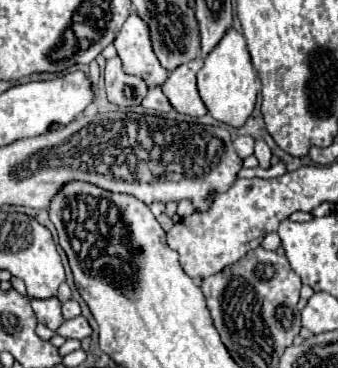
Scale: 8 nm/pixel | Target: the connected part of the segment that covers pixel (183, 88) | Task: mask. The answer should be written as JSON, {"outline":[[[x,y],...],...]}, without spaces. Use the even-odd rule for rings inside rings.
{"outline":[[[197,57],[189,63],[179,65],[175,71],[171,71],[167,81],[163,83],[163,93],[167,95],[171,107],[177,113],[183,113],[189,117],[203,117],[207,113],[207,107],[203,105],[195,85],[195,75],[201,67],[203,67],[203,59]]]}

